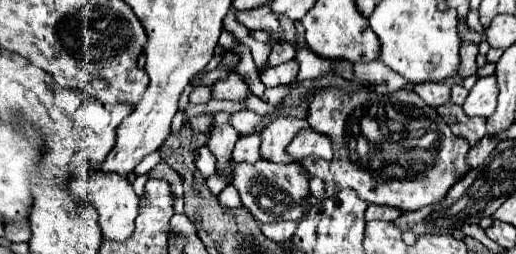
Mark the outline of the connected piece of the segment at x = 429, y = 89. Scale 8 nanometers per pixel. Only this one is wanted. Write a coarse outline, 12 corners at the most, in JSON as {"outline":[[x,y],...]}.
{"outline":[[421,82],[415,92],[427,106],[449,102],[451,88],[445,82]]}

